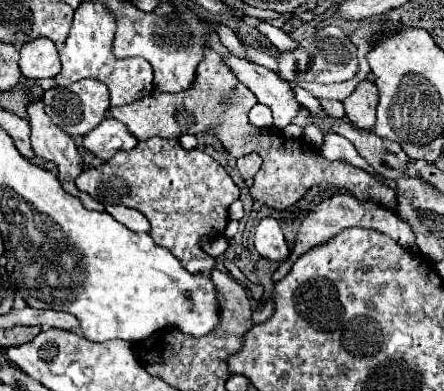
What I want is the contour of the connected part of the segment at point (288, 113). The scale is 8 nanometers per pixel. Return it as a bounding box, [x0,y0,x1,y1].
[223,54,301,128]

